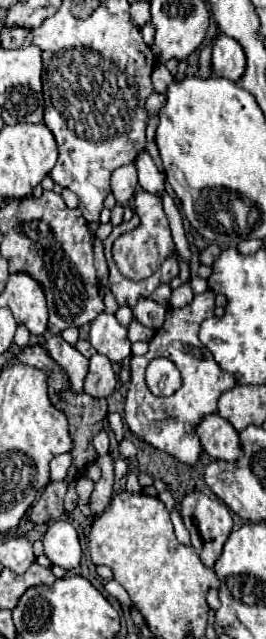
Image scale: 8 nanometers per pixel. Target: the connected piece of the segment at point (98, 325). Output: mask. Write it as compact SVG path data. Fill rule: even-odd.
M101 313L91 323L89 341L97 353L107 355L113 363L121 363L131 355L131 343L127 339L127 329L119 325L115 315Z

